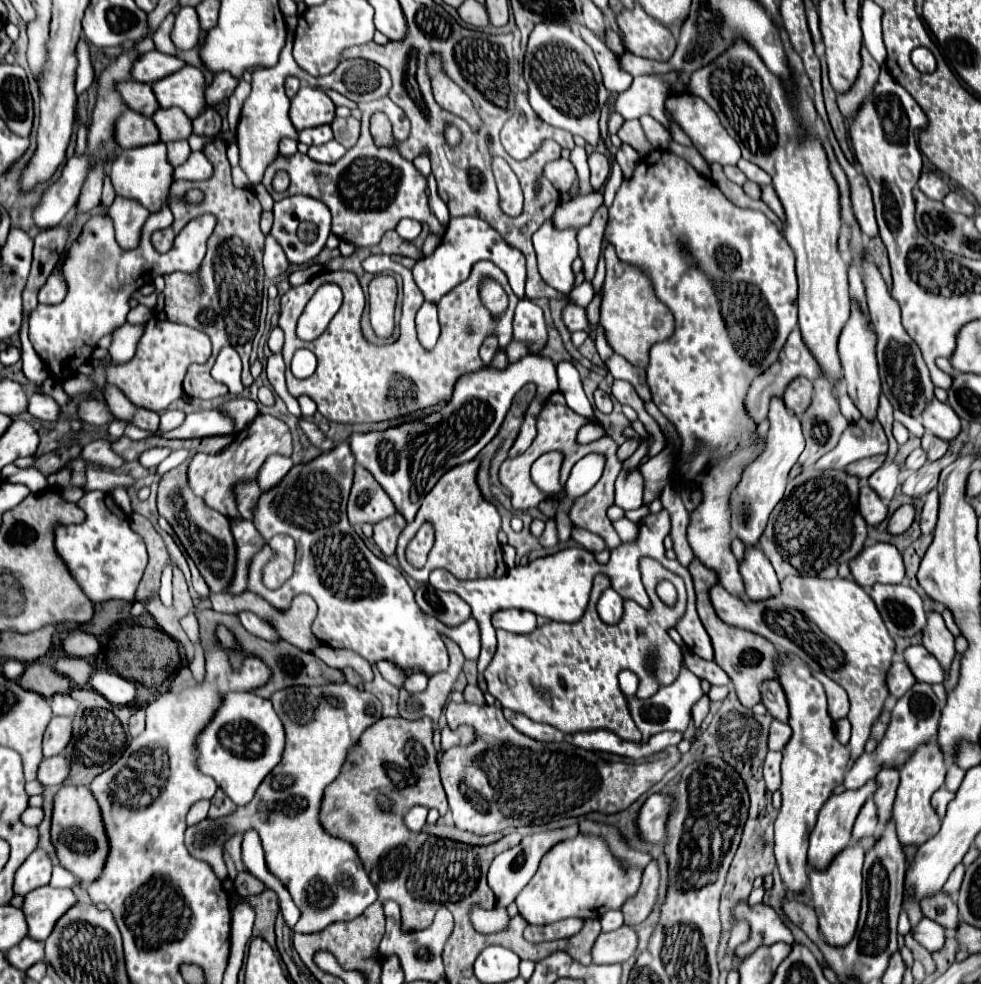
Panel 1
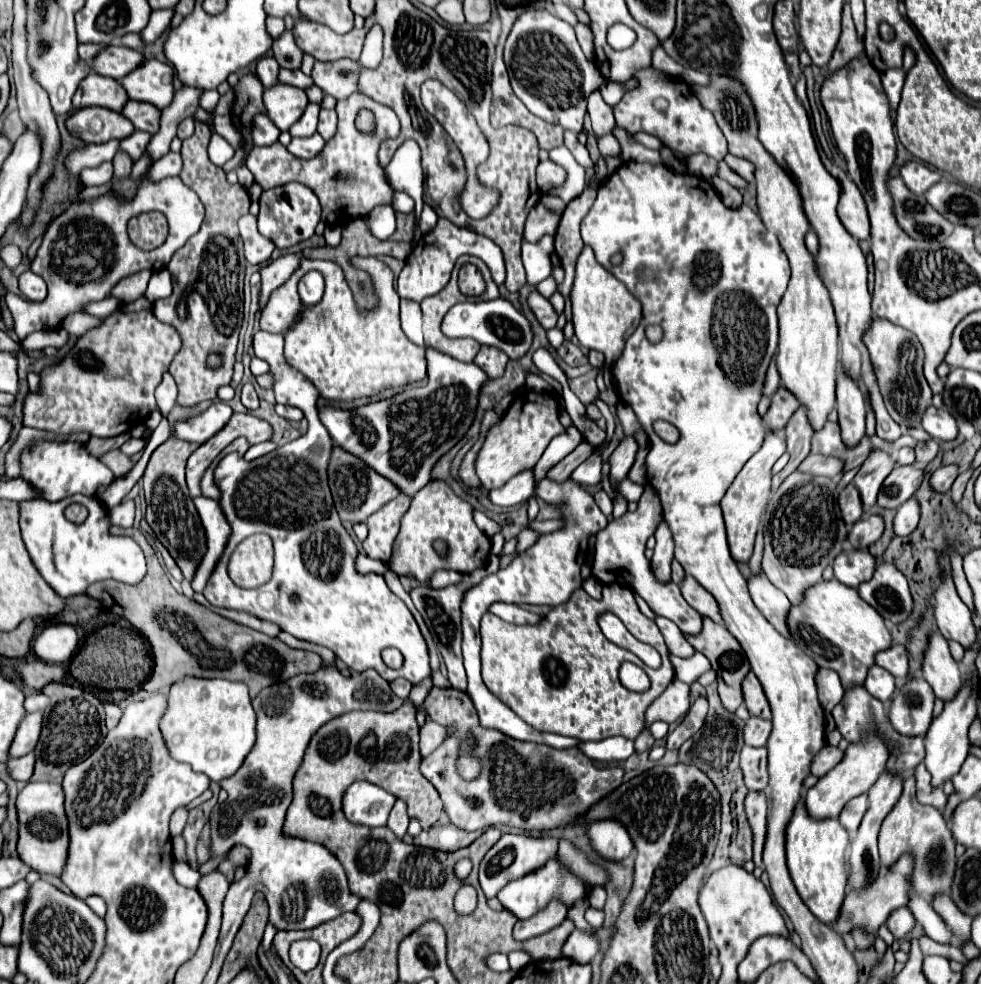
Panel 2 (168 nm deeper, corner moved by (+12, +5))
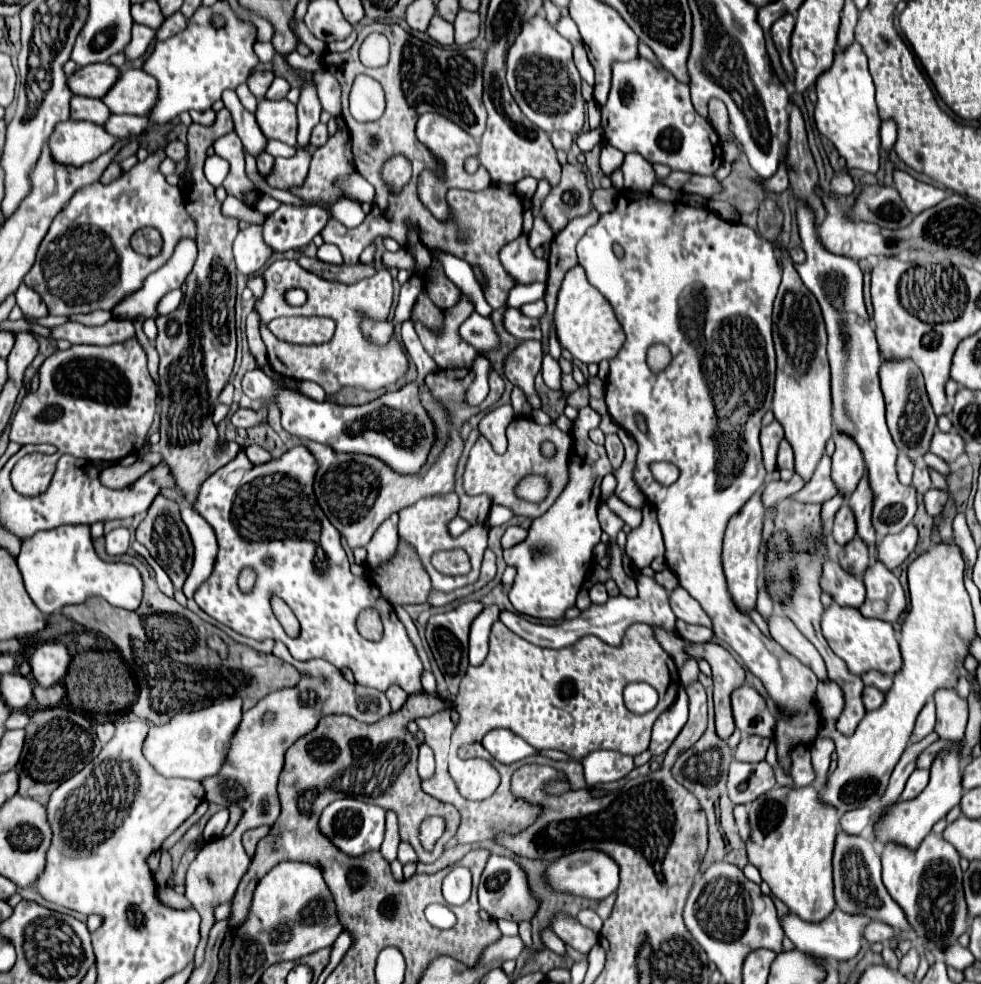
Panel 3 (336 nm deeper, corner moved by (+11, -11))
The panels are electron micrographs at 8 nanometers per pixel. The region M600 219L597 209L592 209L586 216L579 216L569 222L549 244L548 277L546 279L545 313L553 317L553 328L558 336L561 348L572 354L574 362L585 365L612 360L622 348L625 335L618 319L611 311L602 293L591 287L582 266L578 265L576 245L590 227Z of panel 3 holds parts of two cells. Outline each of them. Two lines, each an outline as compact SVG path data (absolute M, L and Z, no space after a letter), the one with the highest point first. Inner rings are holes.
M592 209L588 215L579 216L570 221L562 231L553 236L553 240L549 244L548 277L544 294L545 313L549 313L549 316L553 317L555 300L558 289L562 285L563 276L566 275L567 270L578 265L576 253L578 241L590 227L598 223L599 219L600 213L597 212L597 209Z
M579 265L567 270L563 276L555 300L553 328L561 348L566 348L572 354L574 362L585 365L612 360L625 341L622 327L611 311L610 303L607 303L602 293L591 287L585 271Z

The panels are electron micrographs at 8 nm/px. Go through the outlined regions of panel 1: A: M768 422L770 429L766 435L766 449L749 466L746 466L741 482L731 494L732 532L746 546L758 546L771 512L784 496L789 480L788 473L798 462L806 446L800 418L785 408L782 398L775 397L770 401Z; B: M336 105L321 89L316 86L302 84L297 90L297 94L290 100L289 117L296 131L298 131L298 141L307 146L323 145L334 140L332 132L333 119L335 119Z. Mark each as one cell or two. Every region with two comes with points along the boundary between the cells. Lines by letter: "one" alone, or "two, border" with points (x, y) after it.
A: one
B: two, border (329, 124), (319, 124), (304, 128), (298, 132)

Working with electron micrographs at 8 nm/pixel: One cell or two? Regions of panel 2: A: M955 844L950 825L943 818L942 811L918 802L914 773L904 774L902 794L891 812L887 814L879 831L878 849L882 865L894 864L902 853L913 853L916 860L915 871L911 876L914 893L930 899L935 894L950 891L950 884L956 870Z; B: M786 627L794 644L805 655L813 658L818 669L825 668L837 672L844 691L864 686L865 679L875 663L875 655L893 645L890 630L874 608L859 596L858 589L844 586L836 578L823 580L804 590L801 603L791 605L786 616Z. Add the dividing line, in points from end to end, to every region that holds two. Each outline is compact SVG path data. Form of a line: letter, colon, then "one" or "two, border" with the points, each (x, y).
A: one
B: one

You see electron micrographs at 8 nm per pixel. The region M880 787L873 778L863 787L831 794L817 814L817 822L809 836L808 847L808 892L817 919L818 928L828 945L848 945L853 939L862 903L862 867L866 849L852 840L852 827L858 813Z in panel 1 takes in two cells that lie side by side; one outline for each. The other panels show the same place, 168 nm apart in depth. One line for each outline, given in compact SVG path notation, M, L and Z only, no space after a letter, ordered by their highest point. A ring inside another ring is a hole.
M873 778L859 789L845 790L836 795L831 794L828 801L825 801L817 814L817 822L815 822L815 827L809 836L808 866L810 868L817 868L819 871L825 870L846 845L852 844L852 827L858 813L864 803L874 796L878 787L880 787L879 780Z
M858 842L846 845L823 871L808 868L808 892L817 919L818 928L828 945L848 945L853 939L862 903L862 867L866 849Z

